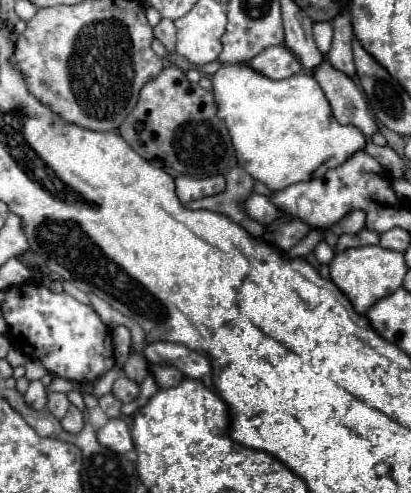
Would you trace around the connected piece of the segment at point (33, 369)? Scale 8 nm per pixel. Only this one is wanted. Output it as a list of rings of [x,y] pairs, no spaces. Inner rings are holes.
[[[29,359],[29,361],[25,363],[25,369],[27,369],[25,377],[27,377],[29,381],[35,381],[35,379],[41,379],[43,375],[47,375],[47,369],[45,369],[37,359]]]

